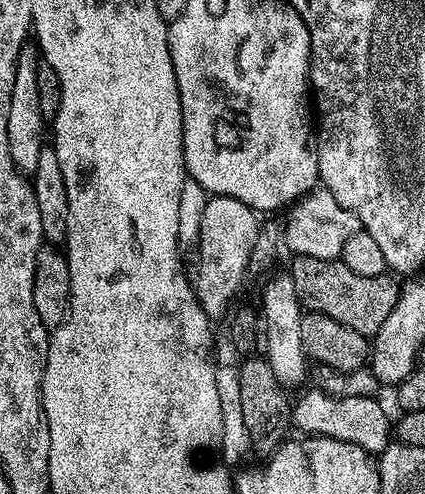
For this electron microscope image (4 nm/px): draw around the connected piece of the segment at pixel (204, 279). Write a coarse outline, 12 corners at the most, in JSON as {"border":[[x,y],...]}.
{"border":[[209,197],[194,289],[209,320],[248,274],[262,225],[242,200]]}

